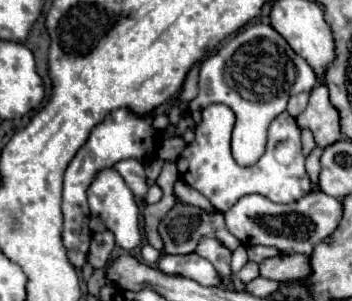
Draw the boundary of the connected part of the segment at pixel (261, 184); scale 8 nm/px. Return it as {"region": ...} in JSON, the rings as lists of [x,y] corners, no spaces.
{"region":[[[211,104],[201,112],[201,122],[197,124],[193,144],[189,144],[177,160],[181,180],[191,184],[205,198],[209,198],[215,210],[227,212],[241,196],[247,194],[261,194],[271,202],[291,204],[313,192],[315,184],[309,180],[309,174],[305,170],[305,156],[301,152],[301,140],[299,140],[301,130],[297,128],[293,116],[281,112],[281,116],[277,116],[271,122],[267,150],[259,158],[259,162],[249,168],[239,166],[231,158],[229,138],[233,124],[235,124],[235,114],[225,104]]]}

